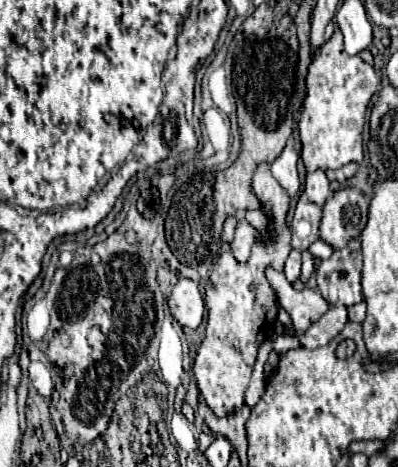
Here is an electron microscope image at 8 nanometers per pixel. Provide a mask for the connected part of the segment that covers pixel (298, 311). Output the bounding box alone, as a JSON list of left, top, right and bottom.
[267,267,329,333]

